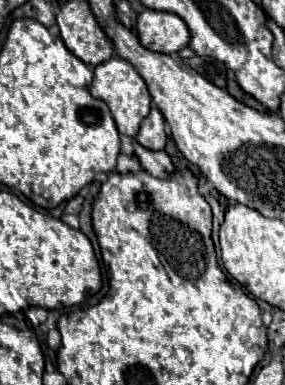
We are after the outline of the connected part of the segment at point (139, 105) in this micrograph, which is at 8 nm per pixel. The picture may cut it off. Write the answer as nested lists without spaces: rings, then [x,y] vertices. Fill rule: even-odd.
[[[110,58],[108,62],[102,62],[94,68],[94,80],[90,84],[90,94],[98,100],[104,100],[116,120],[118,132],[126,134],[126,136],[136,136],[140,130],[140,122],[148,116],[150,106],[152,106],[152,98],[148,92],[148,86],[144,82],[144,78],[136,72],[136,68],[122,60],[122,58]]]

